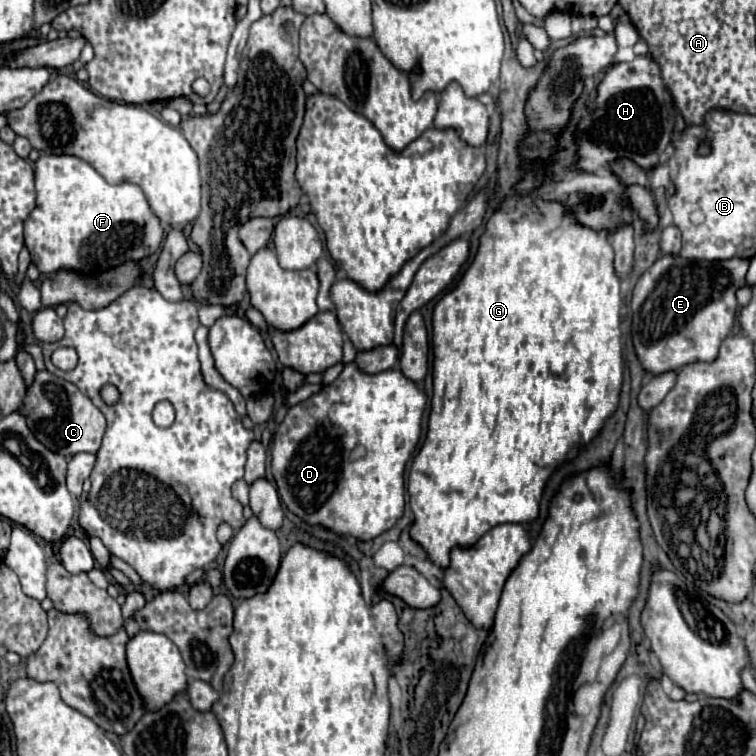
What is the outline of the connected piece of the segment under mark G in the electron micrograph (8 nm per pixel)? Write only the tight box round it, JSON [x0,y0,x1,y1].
[408,197,622,569]

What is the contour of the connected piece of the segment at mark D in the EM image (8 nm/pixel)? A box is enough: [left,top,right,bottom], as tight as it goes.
[272,363,426,541]

